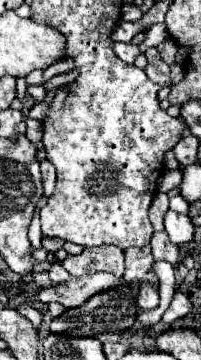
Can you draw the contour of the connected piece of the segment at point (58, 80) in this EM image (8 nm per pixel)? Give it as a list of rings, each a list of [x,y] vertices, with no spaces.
[[[76,69],[75,71],[70,71],[67,74],[56,75],[50,80],[46,81],[46,83],[44,83],[44,89],[46,89],[46,91],[52,91],[54,87],[59,87],[68,83],[73,83],[76,80],[77,76],[78,71],[76,71]]]

